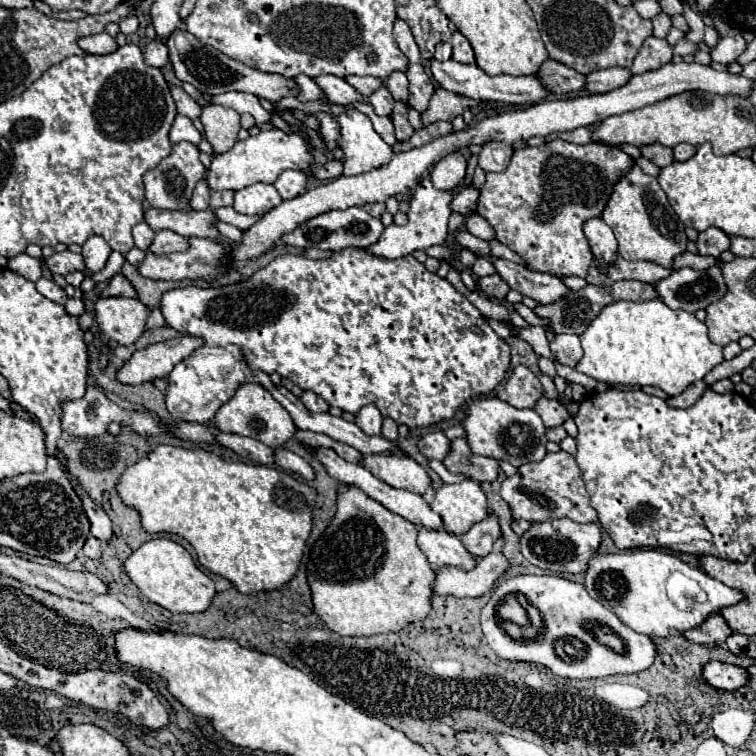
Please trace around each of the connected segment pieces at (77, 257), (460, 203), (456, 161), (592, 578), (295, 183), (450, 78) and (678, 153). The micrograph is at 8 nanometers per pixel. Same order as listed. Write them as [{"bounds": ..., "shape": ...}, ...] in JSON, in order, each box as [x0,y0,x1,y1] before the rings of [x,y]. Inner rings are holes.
[{"bounds":[45,250,85,276],"shape":[[[69,250],[55,252],[51,258],[45,258],[45,262],[47,262],[47,266],[49,266],[49,270],[53,274],[61,274],[61,276],[65,276],[69,272],[75,272],[75,270],[81,270],[81,272],[85,270],[83,256],[81,254],[73,254]]]},{"bounds":[451,186,479,216],"shape":[[[467,186],[465,190],[461,190],[455,196],[455,200],[451,202],[451,210],[467,216],[467,214],[471,214],[471,212],[477,210],[477,204],[479,204],[479,188]]]},{"bounds":[431,150,467,190],"shape":[[[459,150],[451,152],[441,162],[435,164],[431,172],[431,182],[439,190],[451,190],[457,184],[461,184],[465,176],[465,168],[467,168],[467,158],[463,156],[463,152]]]},{"bounds":[585,548,745,638],"shape":[[[655,548],[591,558],[585,572],[585,588],[591,598],[613,610],[617,618],[635,632],[661,638],[669,636],[671,630],[683,634],[687,630],[699,628],[711,614],[717,614],[719,610],[745,600],[741,590],[729,588],[723,582],[707,576],[701,568],[691,568],[683,560]],[[675,572],[681,572],[685,578],[693,580],[701,596],[697,598],[697,594],[687,594],[687,590],[671,590],[667,582]]]},{"bounds":[275,170,307,200],"shape":[[[285,170],[275,182],[275,186],[277,186],[283,200],[291,200],[291,198],[303,194],[305,184],[307,184],[305,172],[297,172],[297,170]]]},{"bounds":[431,60,547,104],"shape":[[[431,60],[431,74],[435,76],[435,80],[441,84],[441,88],[451,90],[455,94],[463,94],[469,96],[473,100],[493,100],[493,102],[505,102],[505,104],[535,104],[543,98],[547,98],[547,90],[543,90],[543,86],[539,84],[539,80],[535,76],[509,76],[509,74],[499,74],[499,76],[487,76],[481,68],[477,68],[475,64],[459,64],[455,60],[447,60],[447,62],[439,62],[439,60]]]},{"bounds":[673,144,695,162],"shape":[[[677,144],[675,148],[673,148],[673,158],[677,160],[677,162],[685,162],[685,160],[689,160],[693,154],[695,154],[695,146],[691,146],[691,144]]]}]

